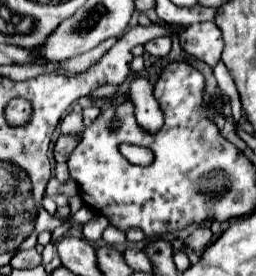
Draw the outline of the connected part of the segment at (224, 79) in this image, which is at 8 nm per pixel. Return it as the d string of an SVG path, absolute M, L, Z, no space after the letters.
M220 61L216 67L214 67L214 75L216 75L216 81L218 81L218 87L230 97L232 101L232 115L234 115L234 123L240 121L240 97L238 97L238 91L236 91L236 85L234 85L234 79L232 75L228 73L228 69L224 67L224 63Z

